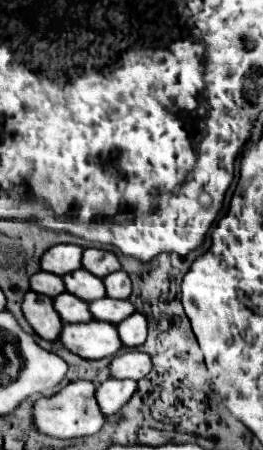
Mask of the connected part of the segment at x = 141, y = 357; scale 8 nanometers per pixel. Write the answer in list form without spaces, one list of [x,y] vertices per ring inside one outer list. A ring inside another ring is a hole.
[[[131,350],[127,354],[119,354],[111,360],[111,378],[131,378],[141,380],[151,372],[151,356],[139,350]]]

